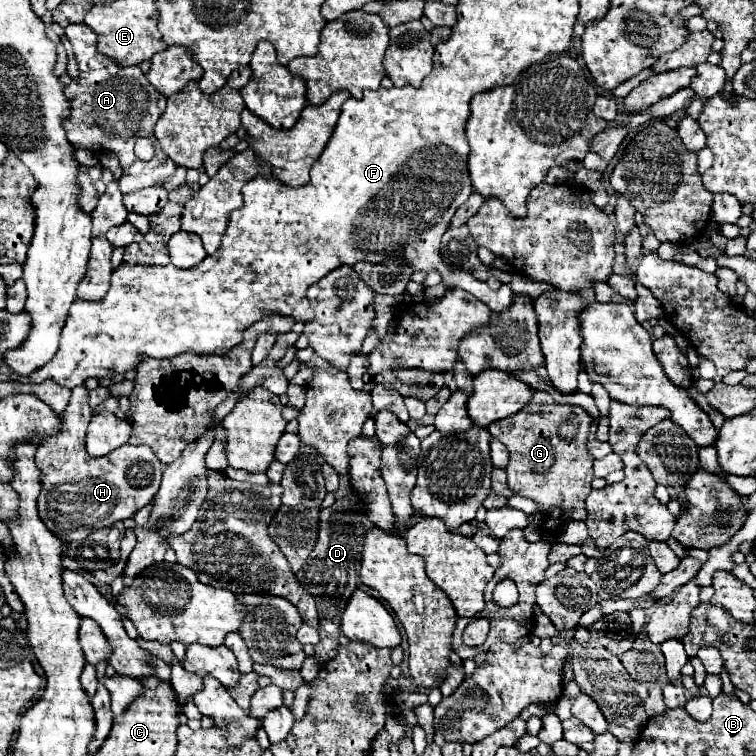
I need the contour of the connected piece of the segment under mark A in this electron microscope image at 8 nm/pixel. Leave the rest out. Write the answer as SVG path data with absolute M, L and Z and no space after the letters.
M69 25L65 27L65 35L71 41L79 63L79 77L65 87L65 95L71 101L71 117L65 121L69 141L77 149L115 153L123 167L123 175L119 179L123 195L163 185L177 171L177 165L159 147L153 159L143 163L135 157L133 145L137 137L149 137L155 141L153 127L163 115L167 99L155 91L139 67L117 67L115 61L103 57L97 51L97 37L87 25Z

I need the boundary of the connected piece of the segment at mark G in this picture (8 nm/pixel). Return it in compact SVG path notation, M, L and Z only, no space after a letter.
M533 391L531 401L515 415L495 421L489 429L509 449L507 485L515 495L529 497L539 505L535 517L549 537L559 537L569 521L587 517L585 497L591 491L593 455L587 449L593 417L577 405L561 405L547 391Z

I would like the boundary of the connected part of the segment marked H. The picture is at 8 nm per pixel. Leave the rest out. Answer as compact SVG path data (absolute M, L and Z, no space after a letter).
M79 385L73 389L71 401L69 401L67 409L63 411L63 433L59 433L59 437L51 437L51 441L43 441L43 445L39 445L37 453L35 453L35 465L41 471L41 495L37 499L39 517L45 523L45 527L51 533L55 533L61 541L81 541L91 531L109 527L123 519L131 519L135 515L135 511L139 511L141 507L151 503L159 491L163 465L155 457L151 447L123 445L121 449L115 449L101 459L93 459L87 455L85 437L91 415L93 415L93 411L87 403L87 389L85 389L85 385Z

